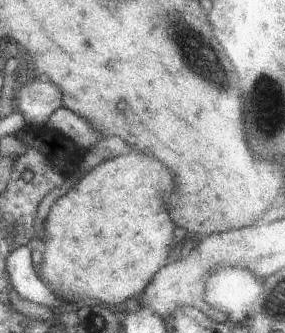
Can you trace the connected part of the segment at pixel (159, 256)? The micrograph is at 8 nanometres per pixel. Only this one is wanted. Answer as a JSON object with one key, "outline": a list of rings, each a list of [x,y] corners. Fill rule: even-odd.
{"outline":[[[130,151],[128,154],[115,156],[102,161],[83,175],[75,184],[73,184],[67,193],[51,205],[49,213],[45,219],[45,241],[42,241],[41,248],[36,252],[34,257],[35,267],[39,270],[36,273],[38,277],[49,287],[53,295],[57,295],[63,301],[69,301],[74,306],[78,306],[84,302],[96,302],[105,305],[119,305],[119,303],[132,303],[140,298],[145,288],[151,283],[153,276],[168,264],[168,255],[171,251],[173,241],[173,221],[167,215],[165,209],[165,201],[163,195],[165,193],[173,193],[173,179],[167,173],[167,169],[161,165],[161,161],[153,155],[145,155],[139,151]]]}

